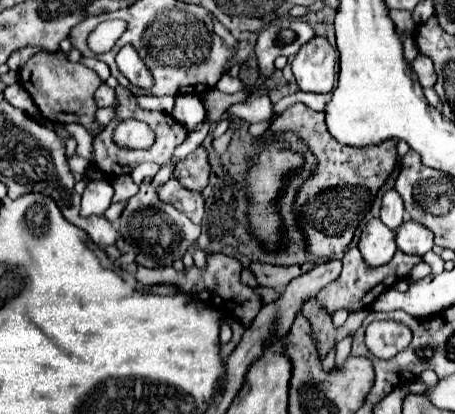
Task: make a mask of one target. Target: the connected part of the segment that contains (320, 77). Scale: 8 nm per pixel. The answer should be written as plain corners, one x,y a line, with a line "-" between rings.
315,35
311,43
305,43
291,63
295,81
301,87
301,91
315,93
331,91
335,85
337,57
339,51
331,47
331,43
321,35

